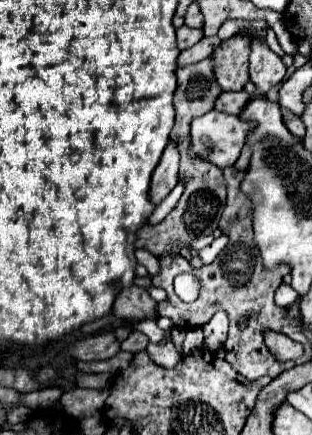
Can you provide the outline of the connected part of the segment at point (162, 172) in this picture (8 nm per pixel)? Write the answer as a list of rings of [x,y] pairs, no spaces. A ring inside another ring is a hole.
[[[168,142],[154,174],[152,174],[152,184],[150,184],[150,196],[156,204],[160,204],[176,186],[178,180],[178,164],[180,164],[180,154],[178,154],[178,144]]]

